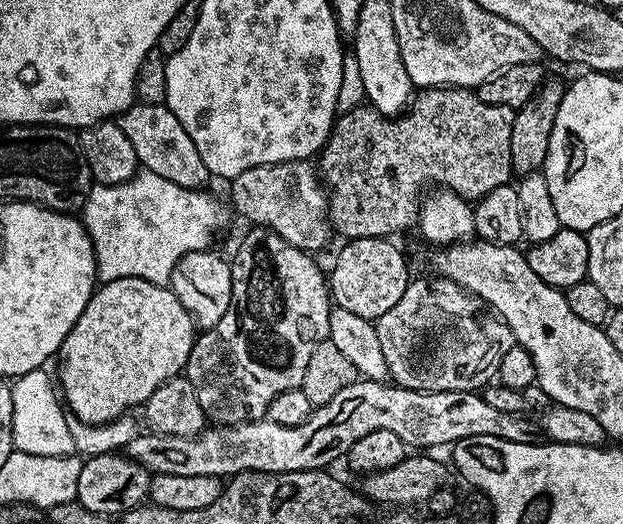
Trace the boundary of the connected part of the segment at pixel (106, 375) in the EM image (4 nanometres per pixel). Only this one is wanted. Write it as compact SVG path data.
M135 277L99 284L88 299L88 307L84 307L80 319L76 319L72 331L68 331L56 354L56 381L65 408L84 423L108 424L133 410L133 405L145 405L152 391L160 387L160 383L168 383L168 379L179 376L185 370L195 336L193 315L167 286L148 283Z

